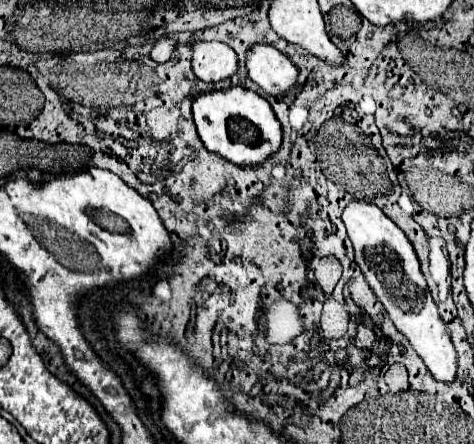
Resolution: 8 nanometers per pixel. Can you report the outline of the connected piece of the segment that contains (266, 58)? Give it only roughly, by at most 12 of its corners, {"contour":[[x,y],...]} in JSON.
{"contour":[[256,44],[248,76],[268,94],[288,92],[300,70],[274,46]]}

